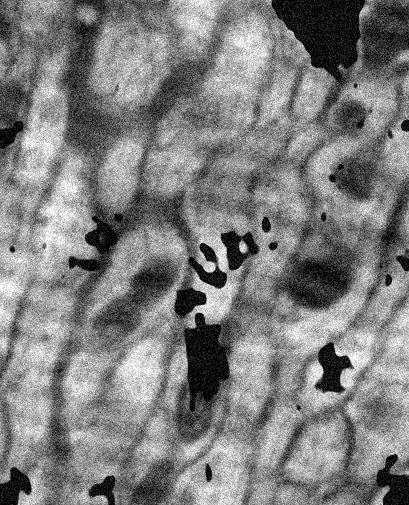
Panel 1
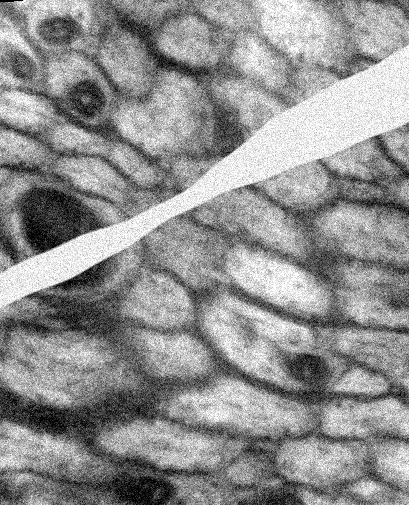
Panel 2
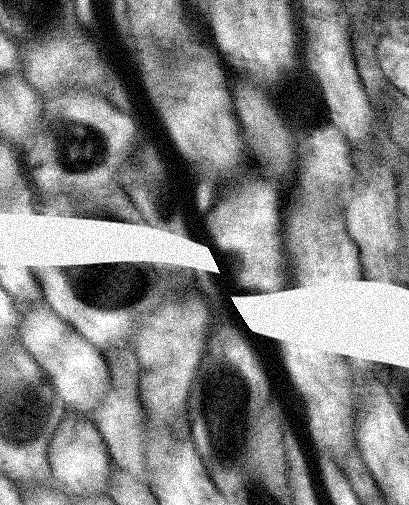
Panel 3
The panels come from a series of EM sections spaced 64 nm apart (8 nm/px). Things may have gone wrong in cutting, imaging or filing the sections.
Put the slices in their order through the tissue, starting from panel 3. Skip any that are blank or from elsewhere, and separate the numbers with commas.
3, 1, 2

